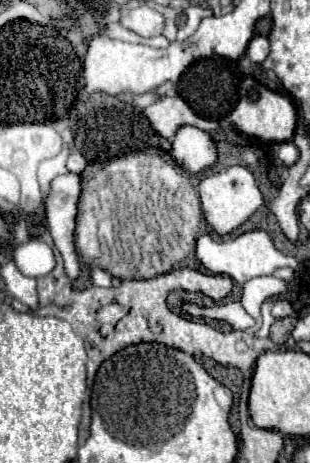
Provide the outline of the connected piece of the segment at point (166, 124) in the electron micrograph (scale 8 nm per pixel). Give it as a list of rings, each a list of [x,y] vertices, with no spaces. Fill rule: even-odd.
[[[181,96],[159,98],[155,104],[147,106],[143,114],[149,120],[151,128],[167,140],[173,138],[181,126],[195,126],[205,132],[213,132],[219,128],[217,120],[205,120],[197,116]]]

